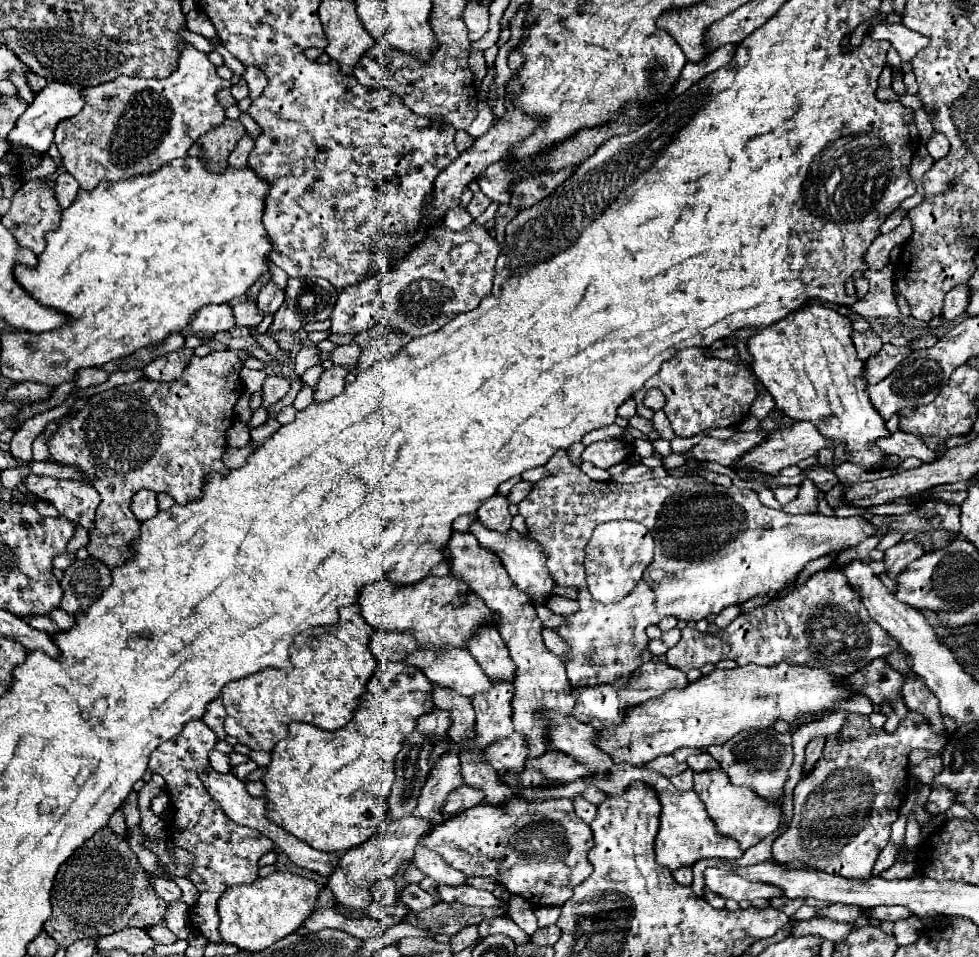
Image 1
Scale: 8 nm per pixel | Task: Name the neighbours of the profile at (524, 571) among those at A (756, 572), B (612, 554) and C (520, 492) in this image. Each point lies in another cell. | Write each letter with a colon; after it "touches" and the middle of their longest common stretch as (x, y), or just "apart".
A: touches (545, 558)
B: apart
C: apart

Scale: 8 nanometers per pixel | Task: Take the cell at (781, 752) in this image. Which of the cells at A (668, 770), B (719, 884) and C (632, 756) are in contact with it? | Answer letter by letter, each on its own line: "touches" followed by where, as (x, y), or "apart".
A: apart
B: apart
C: touches (737, 733)

